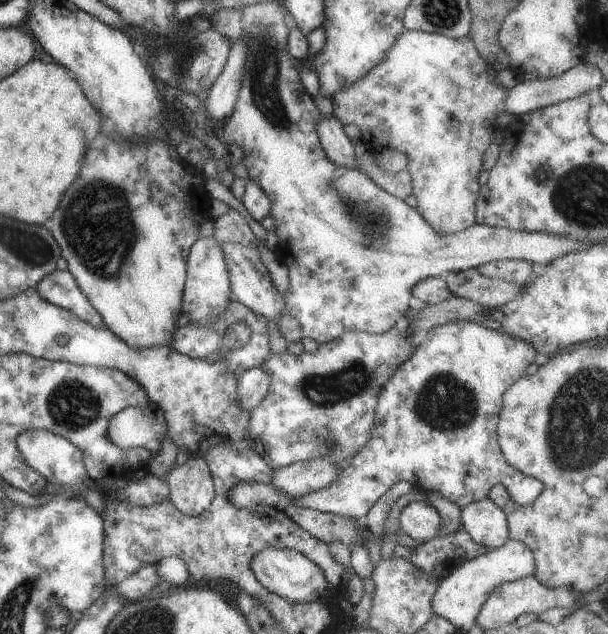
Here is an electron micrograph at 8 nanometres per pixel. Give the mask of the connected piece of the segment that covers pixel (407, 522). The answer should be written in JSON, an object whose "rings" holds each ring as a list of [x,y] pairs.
{"rings":[[[427,501],[407,503],[400,512],[399,520],[403,532],[421,543],[437,537],[441,526],[439,511]]]}

